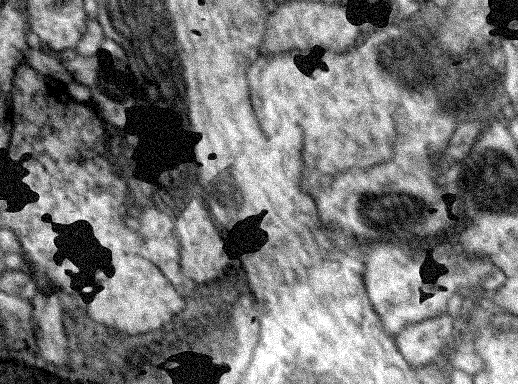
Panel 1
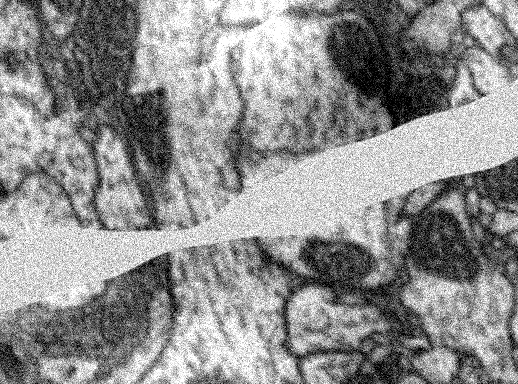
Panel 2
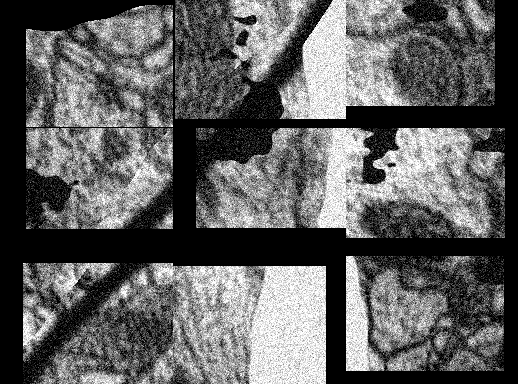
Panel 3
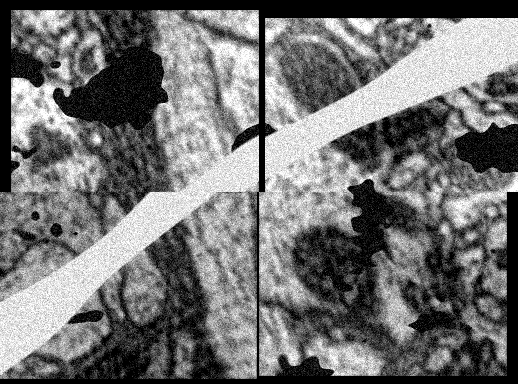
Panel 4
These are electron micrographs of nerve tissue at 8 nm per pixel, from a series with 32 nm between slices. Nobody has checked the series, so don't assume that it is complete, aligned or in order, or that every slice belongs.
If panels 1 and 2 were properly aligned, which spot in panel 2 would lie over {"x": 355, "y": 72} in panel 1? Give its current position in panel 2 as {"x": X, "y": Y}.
{"x": 304, "y": 50}

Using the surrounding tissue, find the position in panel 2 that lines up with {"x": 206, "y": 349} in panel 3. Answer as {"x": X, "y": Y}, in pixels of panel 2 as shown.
{"x": 225, "y": 332}

